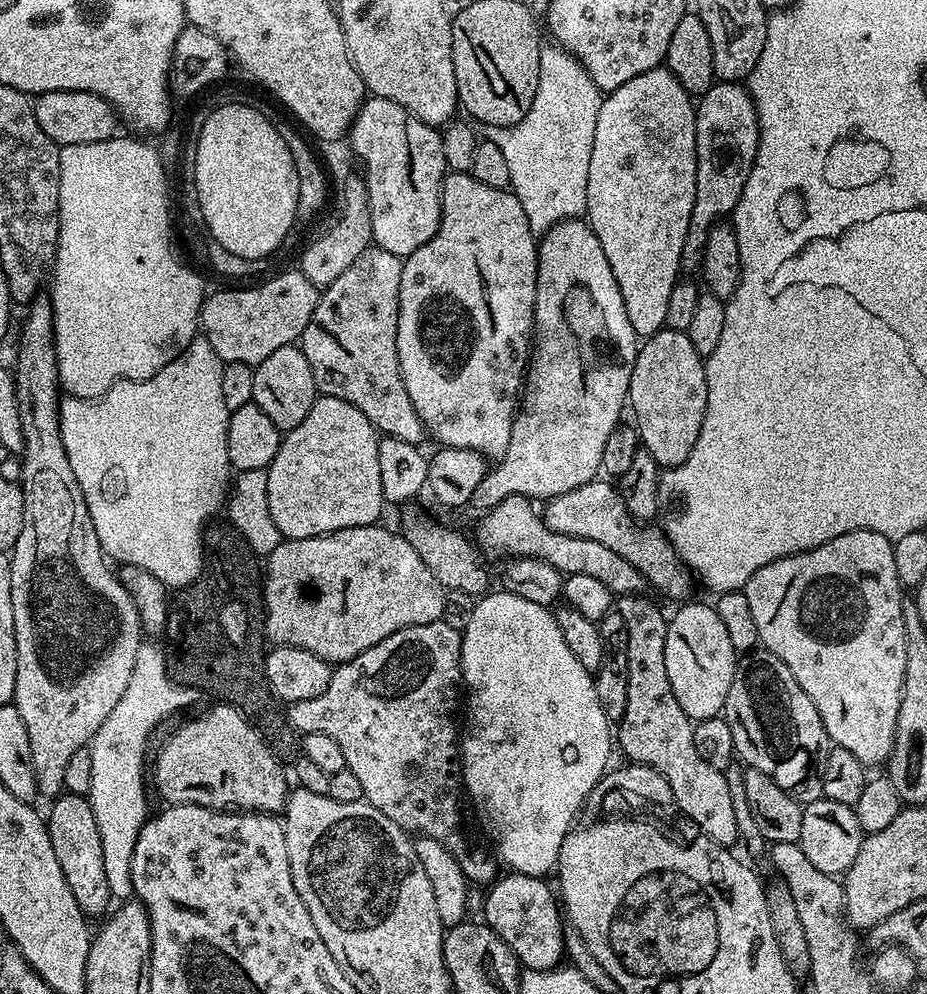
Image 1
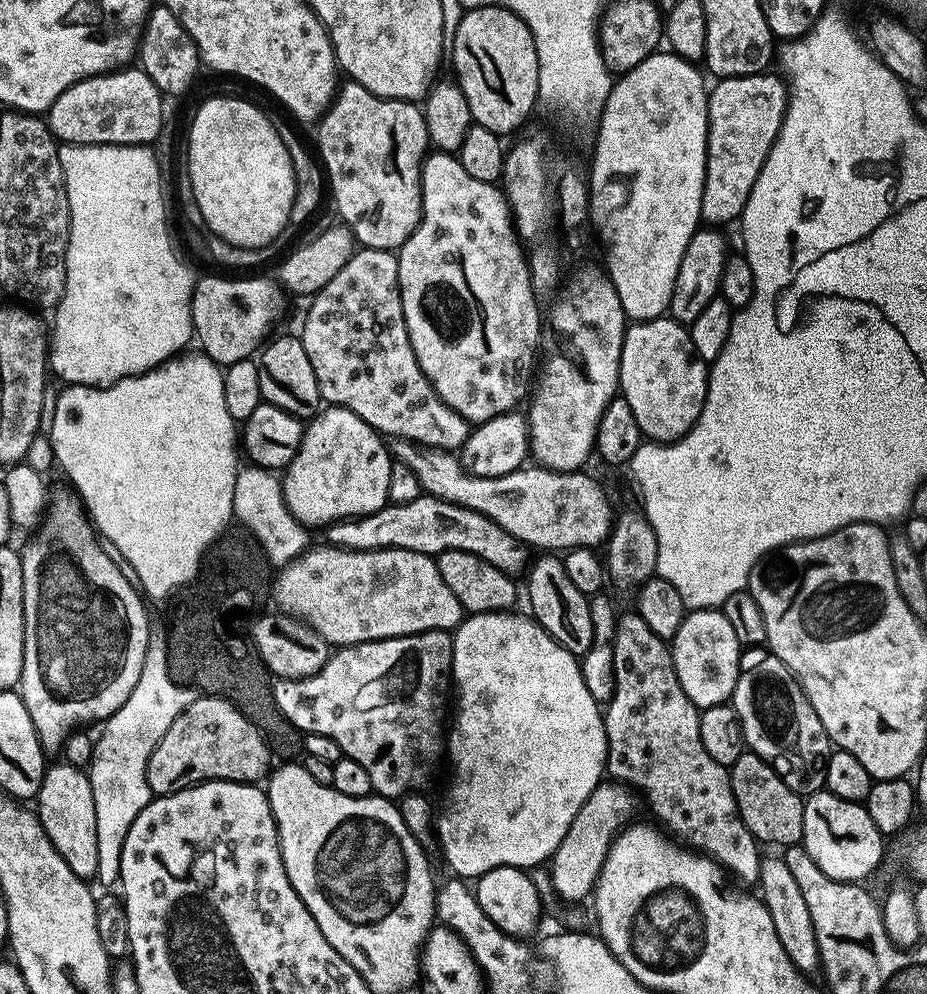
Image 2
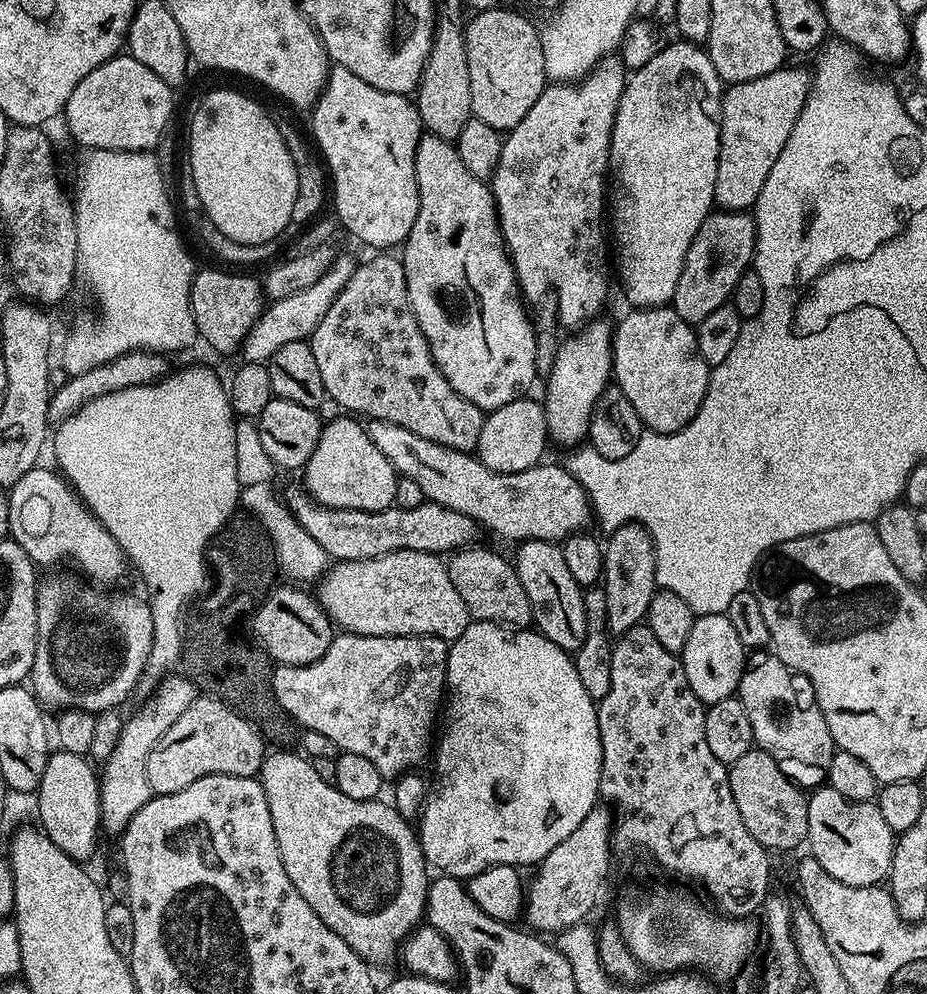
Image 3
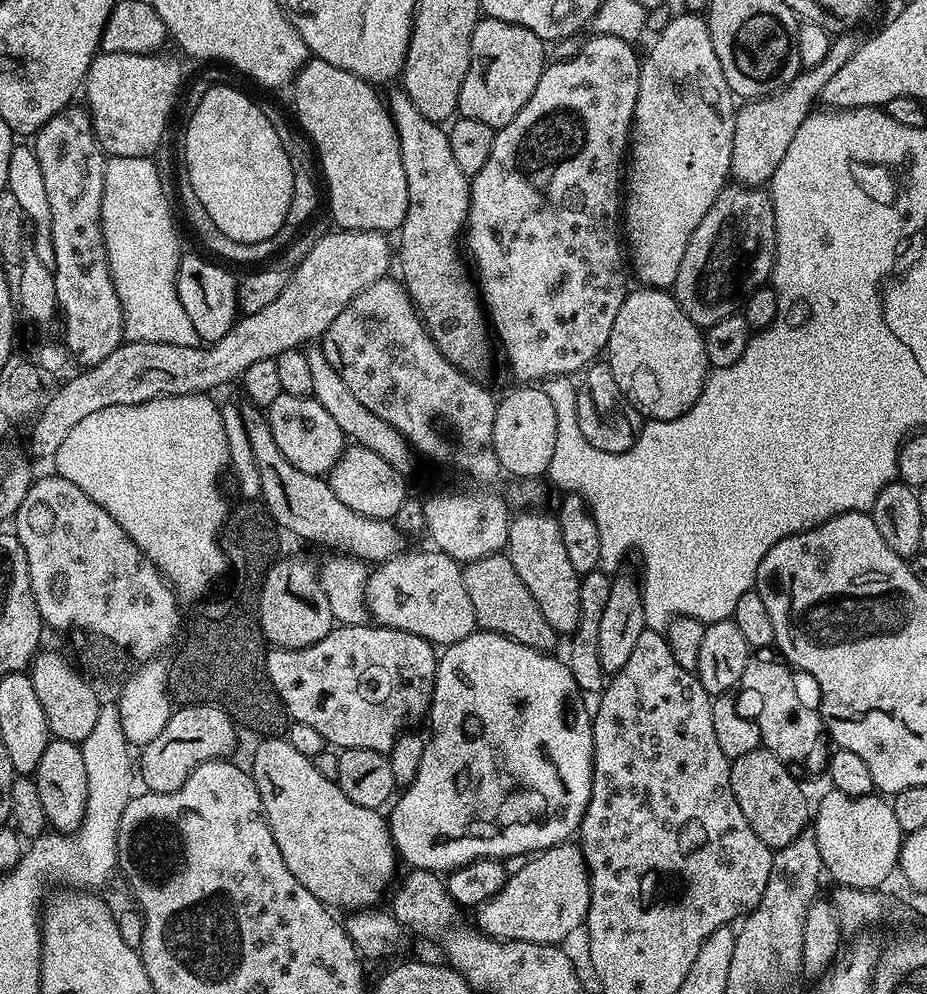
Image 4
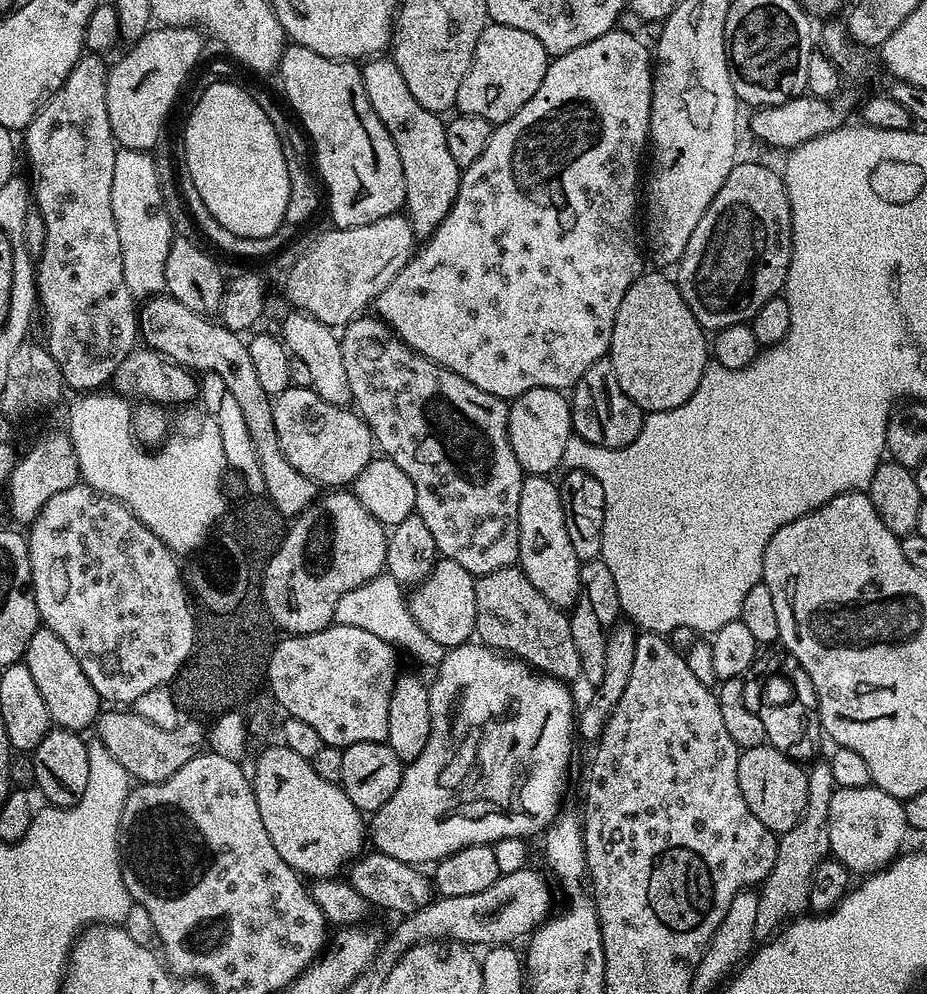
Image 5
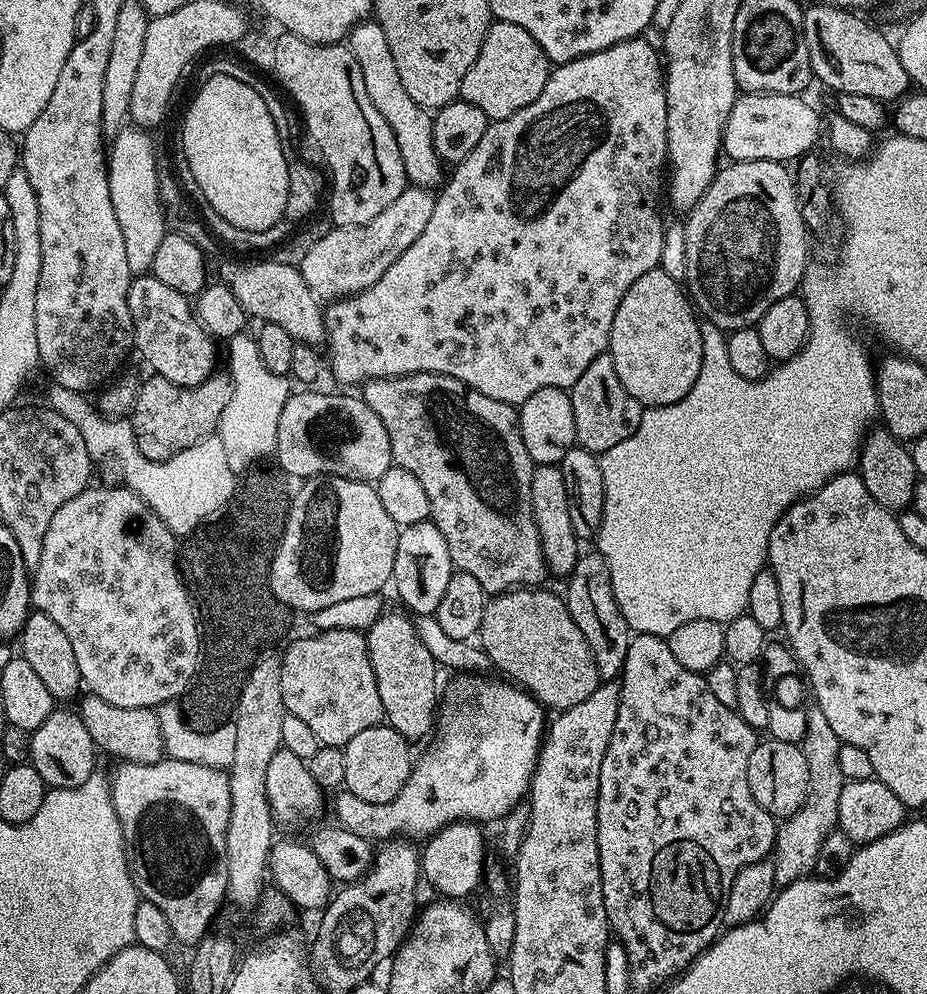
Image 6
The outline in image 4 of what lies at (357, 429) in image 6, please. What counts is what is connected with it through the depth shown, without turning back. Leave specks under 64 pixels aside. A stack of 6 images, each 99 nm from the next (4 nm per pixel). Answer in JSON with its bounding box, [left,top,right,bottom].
[266,392,346,477]

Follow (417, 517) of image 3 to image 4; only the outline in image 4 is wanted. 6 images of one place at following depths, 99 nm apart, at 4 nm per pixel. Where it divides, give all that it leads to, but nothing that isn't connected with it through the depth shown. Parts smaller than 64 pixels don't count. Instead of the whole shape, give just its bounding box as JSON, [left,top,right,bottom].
[239,402,405,566]

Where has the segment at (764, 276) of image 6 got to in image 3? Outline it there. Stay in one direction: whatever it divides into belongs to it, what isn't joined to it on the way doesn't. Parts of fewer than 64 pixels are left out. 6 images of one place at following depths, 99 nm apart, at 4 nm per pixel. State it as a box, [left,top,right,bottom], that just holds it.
[671,210,754,326]

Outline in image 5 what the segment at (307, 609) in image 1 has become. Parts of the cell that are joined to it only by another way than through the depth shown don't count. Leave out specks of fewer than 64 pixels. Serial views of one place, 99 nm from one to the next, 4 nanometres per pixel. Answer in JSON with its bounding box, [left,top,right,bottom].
[407,559,476,650]

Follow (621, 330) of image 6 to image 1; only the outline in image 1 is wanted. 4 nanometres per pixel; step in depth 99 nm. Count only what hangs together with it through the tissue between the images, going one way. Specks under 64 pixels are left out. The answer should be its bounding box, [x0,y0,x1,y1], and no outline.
[627,330,708,470]

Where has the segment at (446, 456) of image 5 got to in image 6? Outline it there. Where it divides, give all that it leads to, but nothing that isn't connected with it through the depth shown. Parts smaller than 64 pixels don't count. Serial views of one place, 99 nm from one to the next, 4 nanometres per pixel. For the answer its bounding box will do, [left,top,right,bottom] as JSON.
[362,372,549,594]

